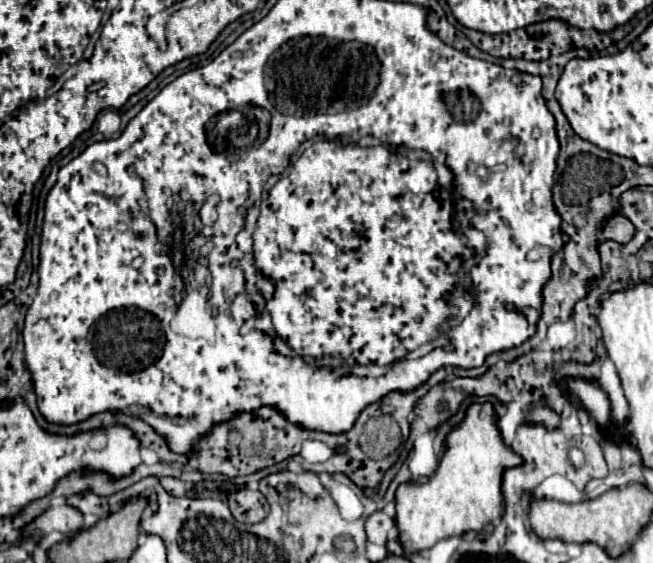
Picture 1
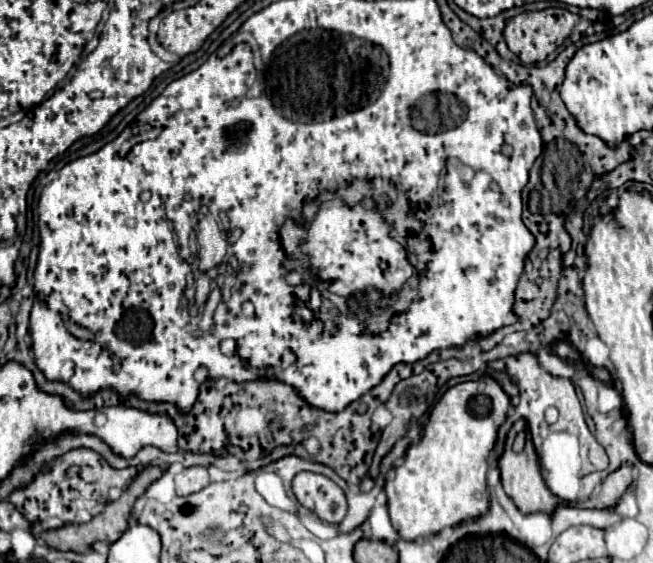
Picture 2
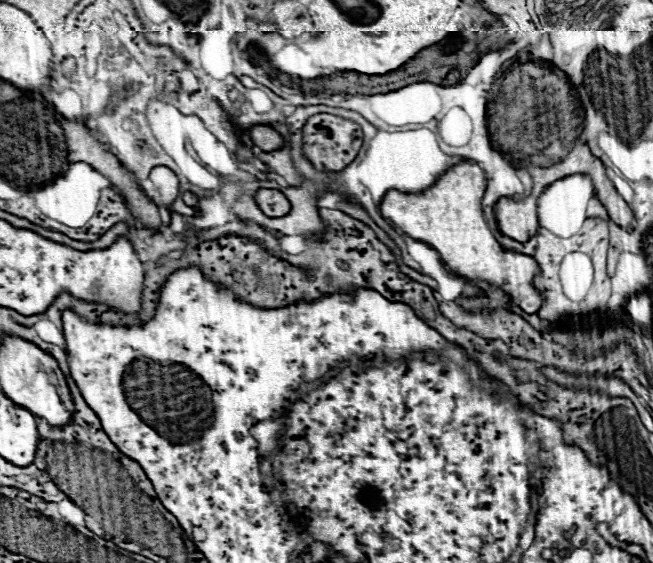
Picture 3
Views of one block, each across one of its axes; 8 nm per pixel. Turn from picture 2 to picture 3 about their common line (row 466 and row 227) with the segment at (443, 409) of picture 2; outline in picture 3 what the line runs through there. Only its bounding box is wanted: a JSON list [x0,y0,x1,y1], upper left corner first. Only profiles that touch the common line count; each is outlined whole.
[380,162,544,314]

